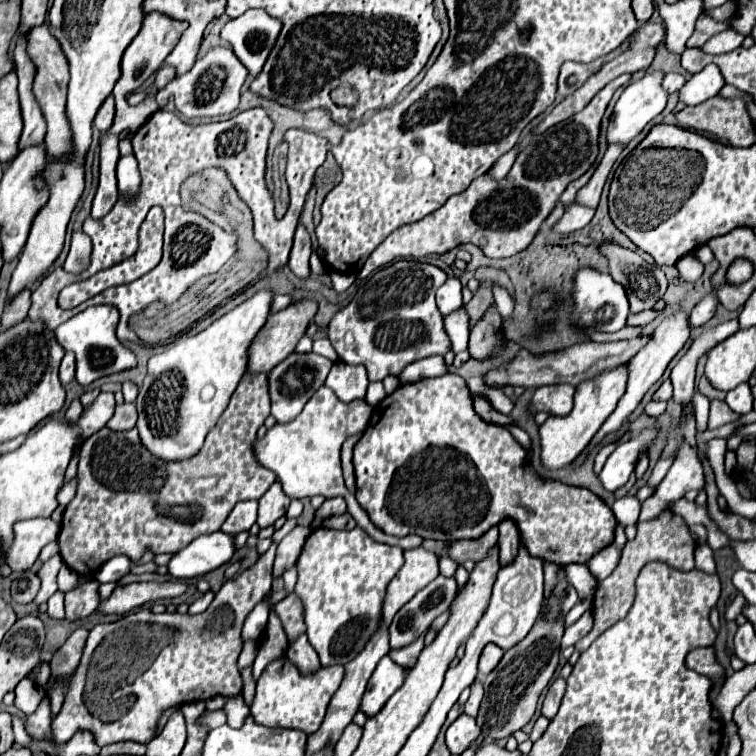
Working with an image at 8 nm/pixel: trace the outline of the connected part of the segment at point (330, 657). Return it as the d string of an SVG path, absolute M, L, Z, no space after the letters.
M320 527L308 537L298 557L298 583L294 593L304 603L306 635L320 657L320 665L346 665L352 661L380 625L386 587L402 567L402 549L378 543L360 527L336 531Z

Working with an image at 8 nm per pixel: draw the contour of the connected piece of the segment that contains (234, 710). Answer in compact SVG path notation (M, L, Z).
M242 692L236 697L225 698L223 710L226 711L227 724L230 725L232 729L240 729L240 727L244 725L243 722L245 718L250 713L249 706L246 705L242 697Z

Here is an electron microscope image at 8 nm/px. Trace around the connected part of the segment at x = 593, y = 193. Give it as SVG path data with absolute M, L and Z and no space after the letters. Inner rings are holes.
M610 145L610 147L608 147L606 155L602 157L602 161L600 161L598 169L594 171L592 179L588 181L588 185L578 191L578 203L580 203L580 205L598 207L600 193L602 193L602 187L604 187L604 183L606 183L606 177L608 177L608 173L610 173L612 165L616 163L616 159L618 159L618 155L620 155L622 149L624 149L624 145Z

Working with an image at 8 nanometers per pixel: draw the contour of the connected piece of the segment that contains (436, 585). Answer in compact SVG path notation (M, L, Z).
M438 575L420 593L416 593L394 617L390 625L390 647L400 649L414 643L426 627L444 611L448 611L456 595L456 581Z

